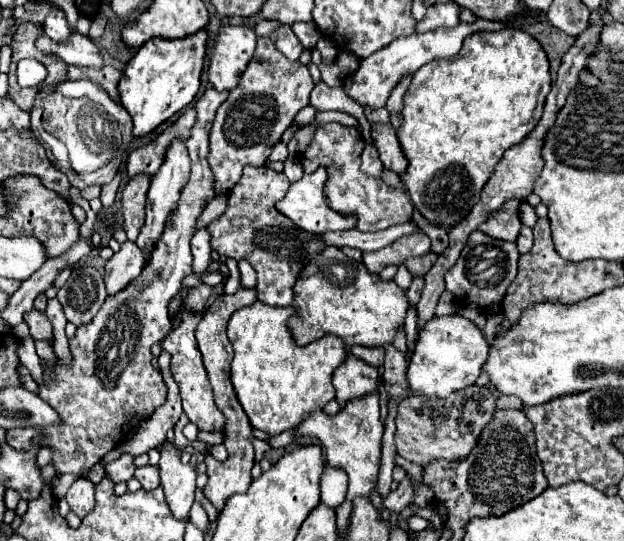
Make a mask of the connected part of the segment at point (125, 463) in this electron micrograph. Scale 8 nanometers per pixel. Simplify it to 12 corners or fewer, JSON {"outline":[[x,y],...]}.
{"outline":[[122,454],[106,466],[114,482],[134,476],[134,456]]}

